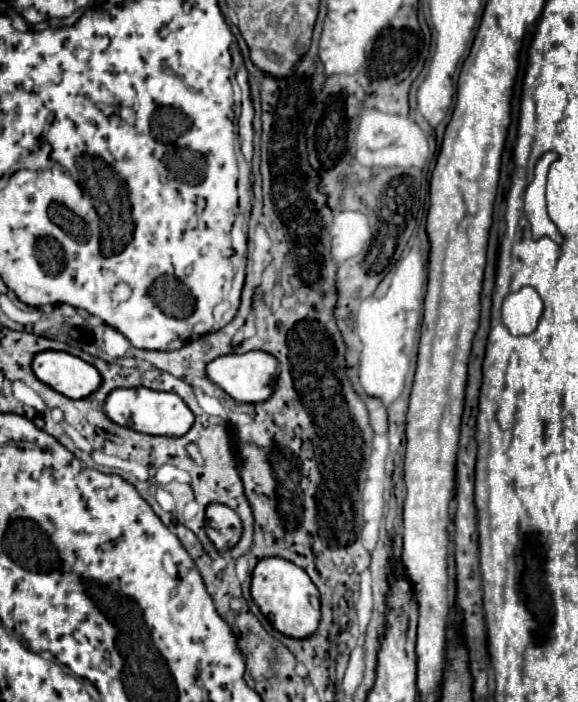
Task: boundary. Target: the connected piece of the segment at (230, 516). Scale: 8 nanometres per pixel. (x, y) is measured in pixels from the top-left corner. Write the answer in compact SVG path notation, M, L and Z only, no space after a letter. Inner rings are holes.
M210 504L206 508L206 534L218 552L230 550L242 536L242 520L232 508Z

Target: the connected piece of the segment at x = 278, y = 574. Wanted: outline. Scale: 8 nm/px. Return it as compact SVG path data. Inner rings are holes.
M264 558L258 562L252 574L252 598L262 610L262 614L272 622L272 626L290 638L308 638L316 632L320 622L318 608L318 588L310 580L310 576L284 558Z

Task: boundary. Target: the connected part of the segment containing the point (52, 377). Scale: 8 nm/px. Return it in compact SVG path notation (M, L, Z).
M40 352L34 356L32 370L40 382L66 398L86 398L102 384L102 376L92 364L68 352Z

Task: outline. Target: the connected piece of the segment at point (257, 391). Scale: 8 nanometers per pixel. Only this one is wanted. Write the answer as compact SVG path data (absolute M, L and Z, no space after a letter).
M260 350L246 352L246 354L228 354L208 364L206 376L238 402L266 402L272 396L272 390L276 386L278 362L276 362L276 356Z

